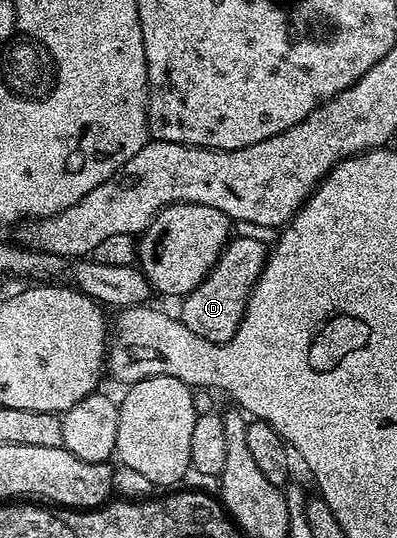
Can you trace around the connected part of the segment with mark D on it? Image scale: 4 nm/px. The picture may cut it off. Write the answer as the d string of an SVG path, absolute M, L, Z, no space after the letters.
M234 236L211 267L205 281L180 302L179 320L187 327L187 331L195 331L195 335L205 337L216 345L232 339L239 331L251 291L270 255L267 246L258 240Z

